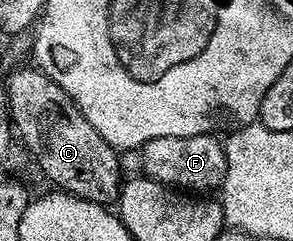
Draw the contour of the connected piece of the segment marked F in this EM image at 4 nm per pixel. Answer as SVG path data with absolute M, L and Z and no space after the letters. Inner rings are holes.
M215 135L197 137L153 137L141 149L142 174L183 193L215 193L225 181L227 162L222 142Z

